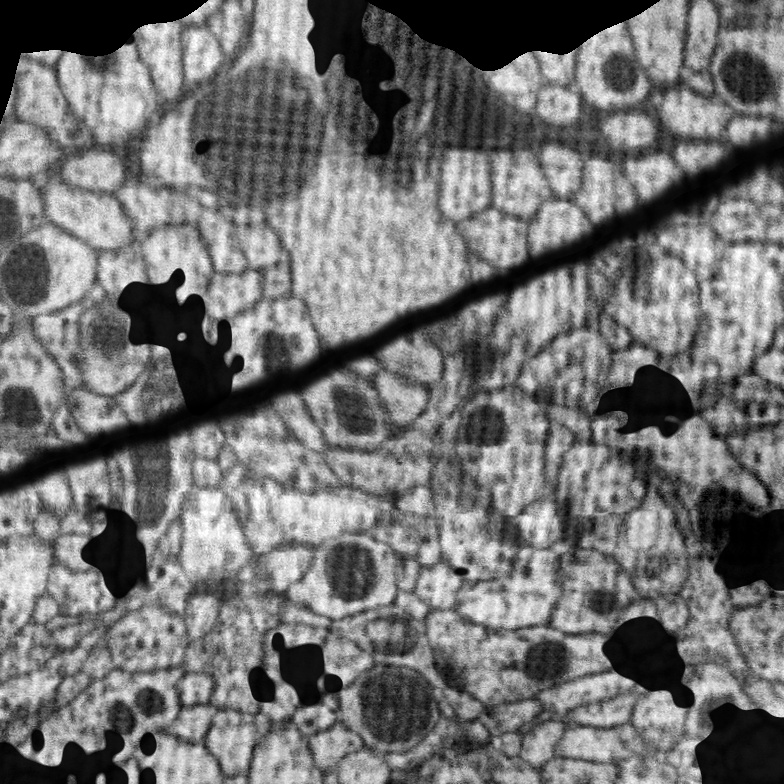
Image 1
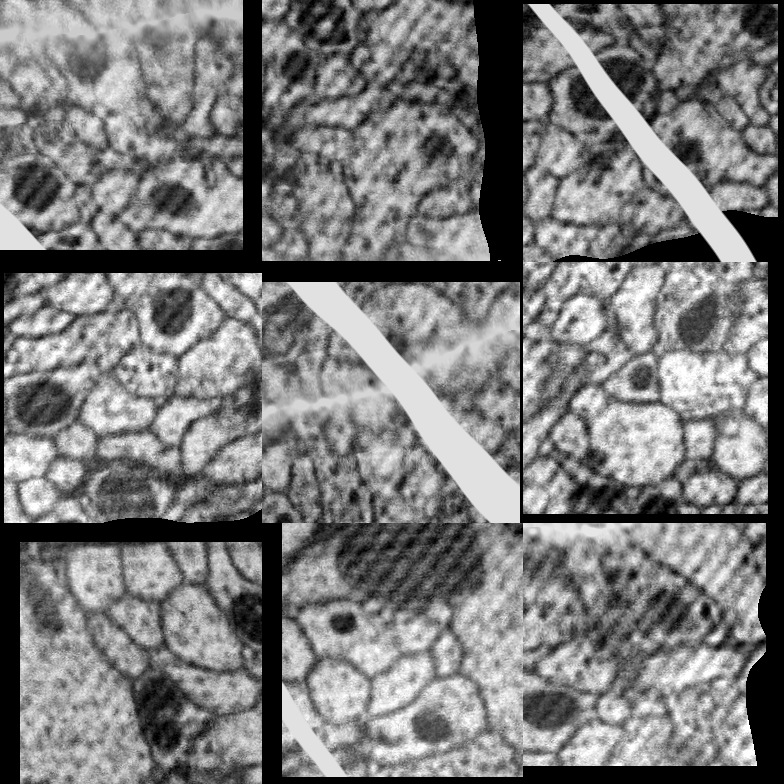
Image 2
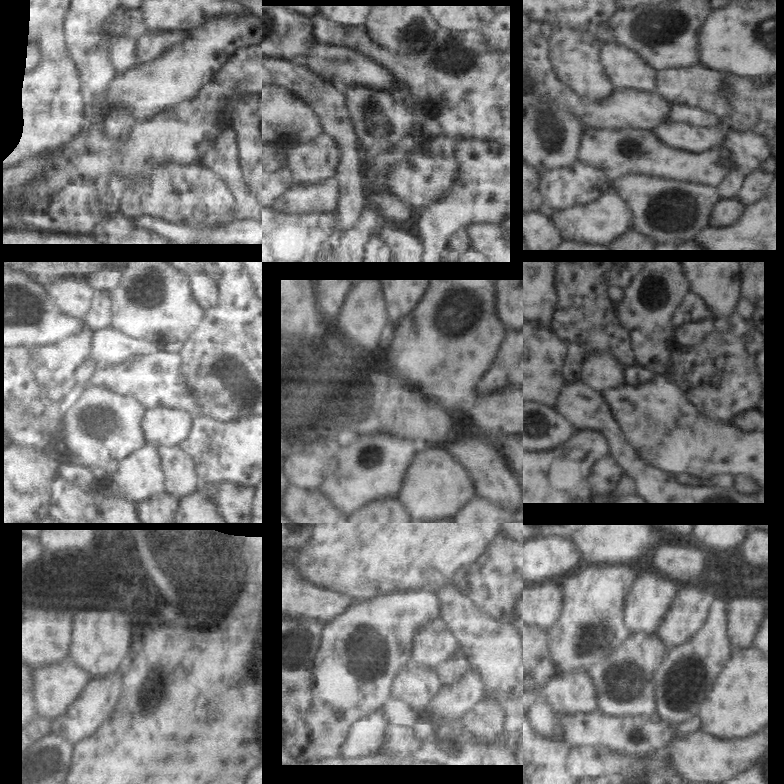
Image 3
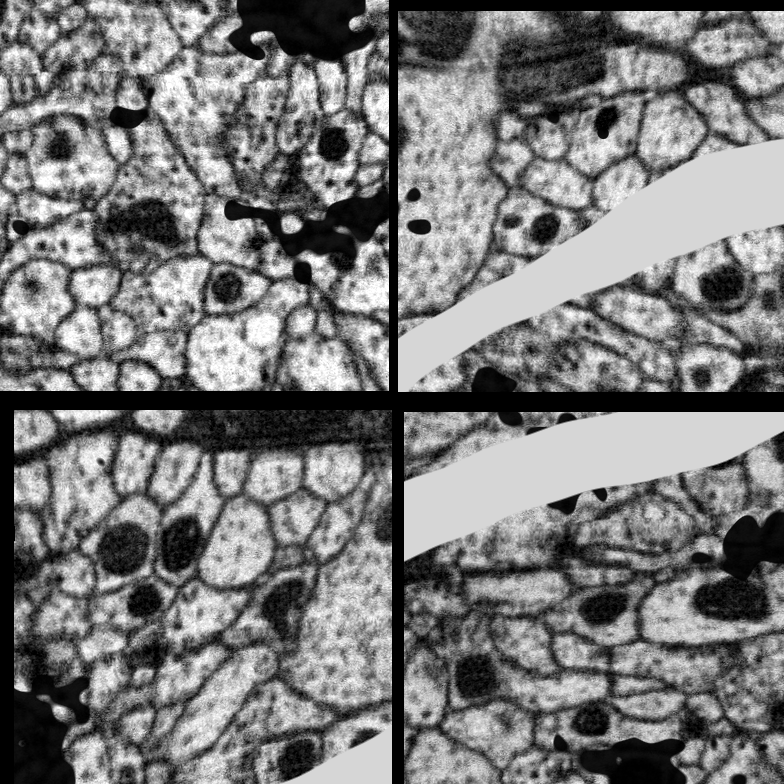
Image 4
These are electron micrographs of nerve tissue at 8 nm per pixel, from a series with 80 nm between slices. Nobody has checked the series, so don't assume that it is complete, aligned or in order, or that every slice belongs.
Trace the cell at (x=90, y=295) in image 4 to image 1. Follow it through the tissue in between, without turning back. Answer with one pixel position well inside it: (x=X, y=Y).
(x=317, y=713)

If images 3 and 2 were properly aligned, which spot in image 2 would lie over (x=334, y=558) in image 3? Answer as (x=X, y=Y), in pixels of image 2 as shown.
(x=135, y=771)

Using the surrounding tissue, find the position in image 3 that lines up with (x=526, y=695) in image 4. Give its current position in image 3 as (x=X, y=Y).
(x=570, y=107)

